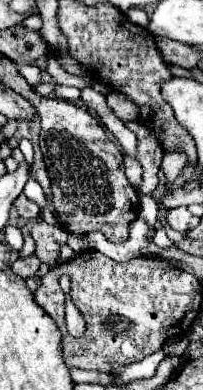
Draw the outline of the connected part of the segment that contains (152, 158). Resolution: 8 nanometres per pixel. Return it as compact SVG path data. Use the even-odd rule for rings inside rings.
M124 122L126 128L134 130L138 136L138 146L136 146L136 160L142 166L142 178L138 182L138 188L142 194L152 194L156 190L158 184L158 170L160 170L160 162L162 162L162 146L156 138L156 134L152 134L150 128L146 128L140 122Z

